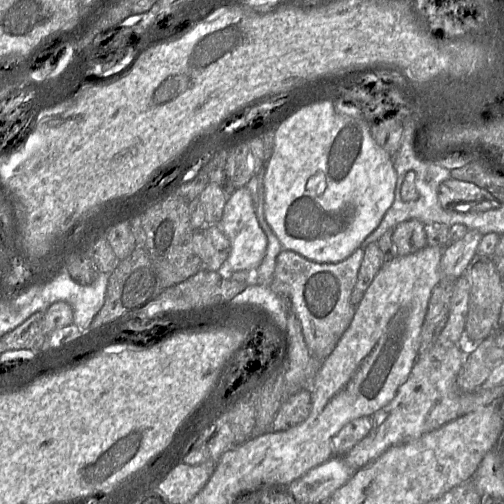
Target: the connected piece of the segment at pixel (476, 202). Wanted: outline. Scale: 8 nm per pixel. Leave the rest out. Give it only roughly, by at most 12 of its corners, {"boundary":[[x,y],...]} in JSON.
{"boundary":[[452,178],[439,185],[444,210],[484,212],[503,205],[485,189]]}

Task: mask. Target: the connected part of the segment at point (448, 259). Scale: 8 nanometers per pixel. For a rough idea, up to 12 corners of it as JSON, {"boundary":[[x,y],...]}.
{"boundary":[[468,230],[449,243],[440,260],[441,279],[464,274],[482,237]]}

